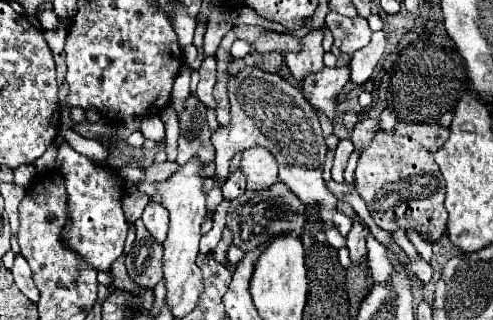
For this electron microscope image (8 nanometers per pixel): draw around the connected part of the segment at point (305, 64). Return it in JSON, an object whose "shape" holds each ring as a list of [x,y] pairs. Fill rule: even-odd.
{"shape":[[[313,30],[313,32],[309,32],[307,36],[301,38],[301,46],[303,46],[301,52],[285,54],[285,64],[289,66],[297,88],[301,88],[305,76],[321,72],[325,68],[323,66],[325,50],[321,46],[321,40],[323,40],[323,32],[321,30]]]}

